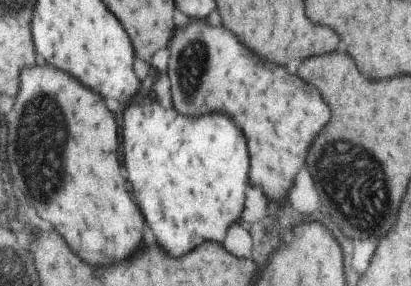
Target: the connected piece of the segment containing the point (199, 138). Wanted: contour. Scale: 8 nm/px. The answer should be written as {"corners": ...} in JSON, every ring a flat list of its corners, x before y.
{"corners":[[146,99,144,105,134,105,126,111,124,153,136,197,140,197,144,213,148,213,148,223,154,229,160,245,164,245,164,249,168,249,172,257,184,257,206,241,224,243,230,227,242,219,252,165,248,139,234,119,226,115,192,119,184,117,176,109,166,109,162,103]]}

